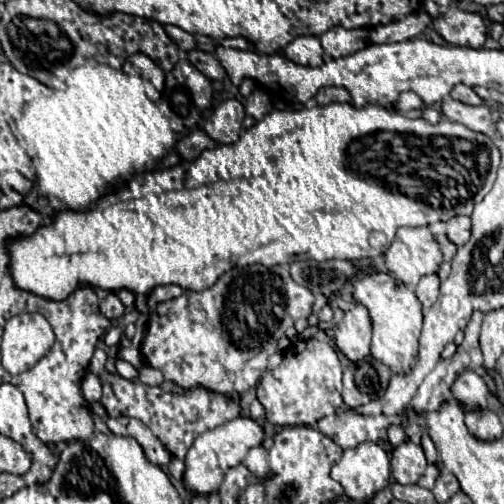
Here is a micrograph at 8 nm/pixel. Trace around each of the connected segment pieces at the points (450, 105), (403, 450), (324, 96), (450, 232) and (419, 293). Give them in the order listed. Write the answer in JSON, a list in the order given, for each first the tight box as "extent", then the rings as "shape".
[{"extent":[441,98,493,134],"shape":[[[445,98],[441,112],[445,118],[465,124],[467,128],[471,128],[477,134],[489,134],[493,128],[491,112],[487,106],[469,106],[469,104],[457,102],[453,98]]]},{"extent":[391,440,427,484],"shape":[[[405,440],[393,450],[391,458],[391,472],[395,482],[399,484],[417,484],[417,480],[423,476],[427,468],[425,452],[419,444]]]},{"extent":[315,86,351,106],"shape":[[[331,86],[331,88],[321,90],[321,92],[315,96],[315,100],[317,100],[317,104],[327,106],[327,104],[333,104],[333,102],[351,102],[351,96],[349,96],[349,92],[345,92],[345,88]]]},{"extent":[447,216,471,246],"shape":[[[453,216],[453,220],[447,220],[447,238],[463,246],[471,238],[471,218],[469,216]]]},{"extent":[415,274,439,308],"shape":[[[437,274],[423,276],[419,280],[419,284],[415,286],[415,296],[423,304],[423,308],[431,308],[439,298],[439,278],[437,278]]]}]

